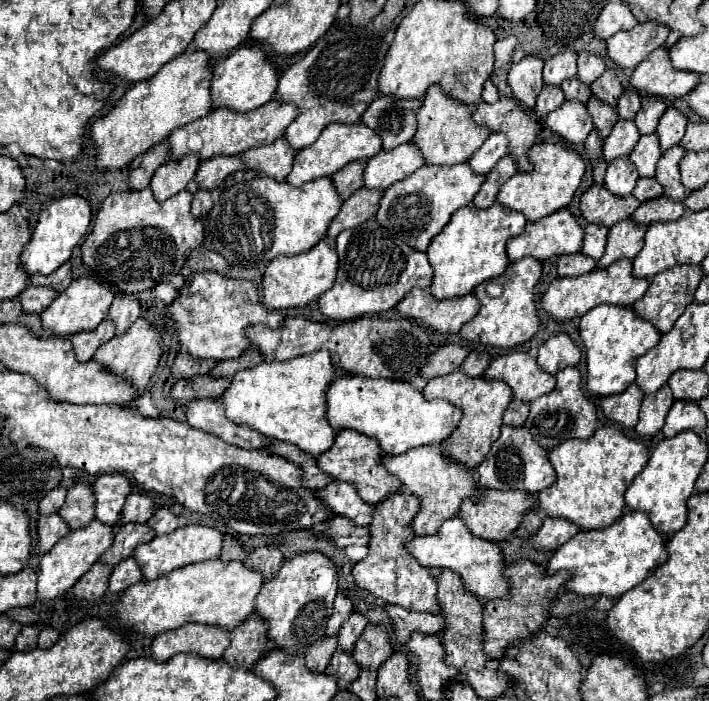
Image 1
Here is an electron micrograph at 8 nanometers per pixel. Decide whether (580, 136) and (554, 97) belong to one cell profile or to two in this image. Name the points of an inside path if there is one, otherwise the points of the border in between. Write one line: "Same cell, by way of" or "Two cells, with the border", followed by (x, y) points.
Two cells, with the border (545, 118), (552, 111), (561, 107), (562, 103), (567, 100)

